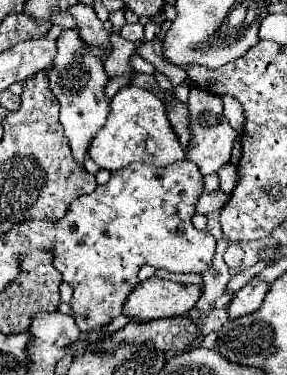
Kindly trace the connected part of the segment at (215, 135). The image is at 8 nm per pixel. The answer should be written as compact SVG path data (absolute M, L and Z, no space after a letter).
M190 88L188 110L190 110L190 122L192 122L194 138L190 140L190 146L186 148L186 158L190 162L196 162L204 176L206 174L214 174L230 160L232 142L234 142L234 138L238 134L236 134L236 130L228 124L228 120L222 114L222 98L220 96L208 94L208 92L200 90L200 88Z

